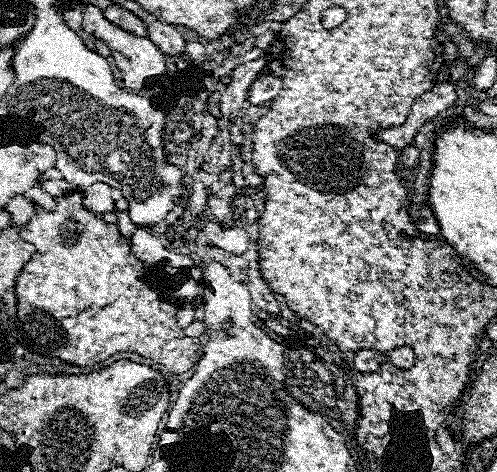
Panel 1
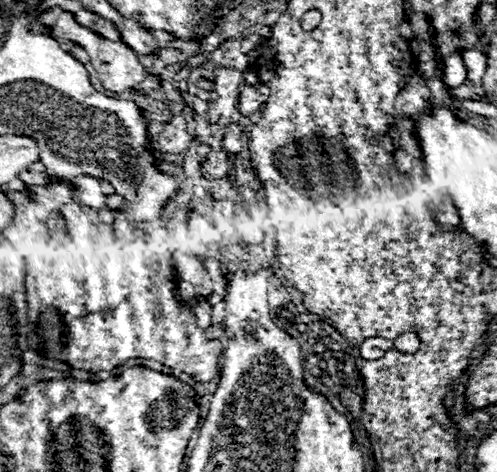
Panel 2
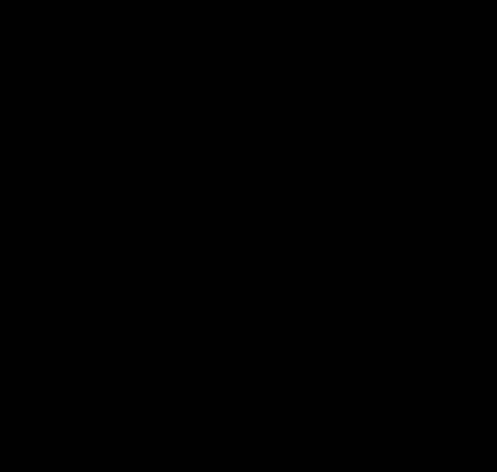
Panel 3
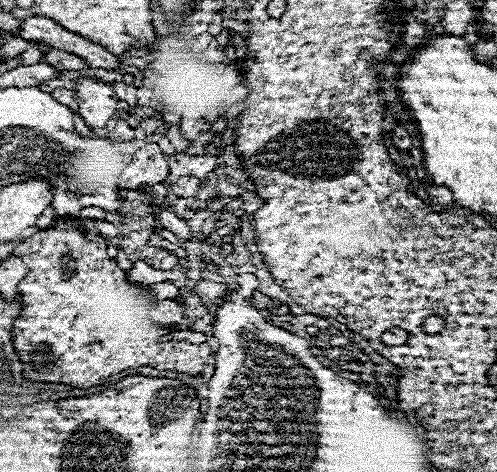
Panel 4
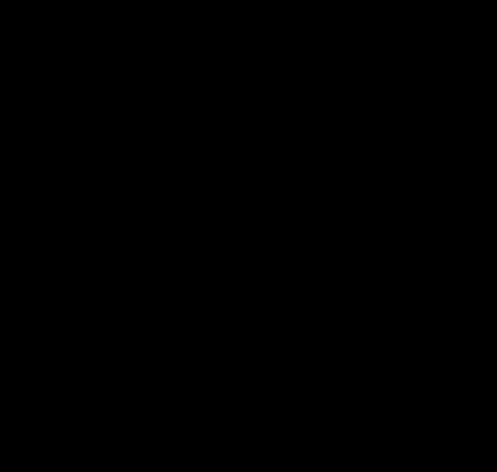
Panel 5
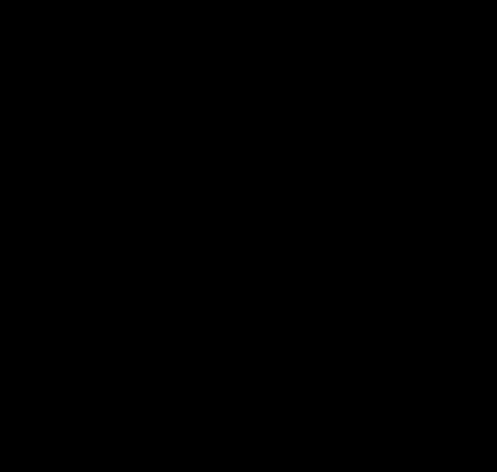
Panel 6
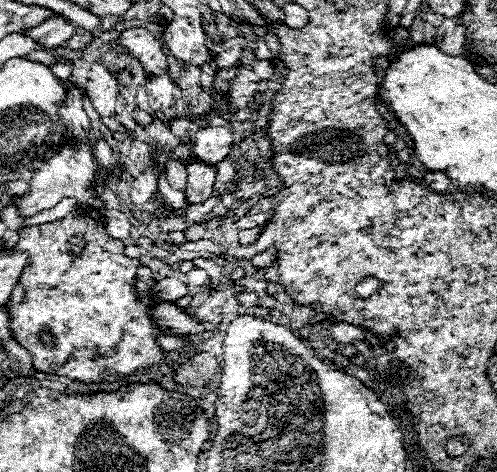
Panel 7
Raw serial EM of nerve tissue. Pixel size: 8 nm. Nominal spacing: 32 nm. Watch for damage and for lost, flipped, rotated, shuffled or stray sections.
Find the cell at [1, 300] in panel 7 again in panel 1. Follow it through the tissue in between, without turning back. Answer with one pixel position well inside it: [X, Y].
[21, 210]

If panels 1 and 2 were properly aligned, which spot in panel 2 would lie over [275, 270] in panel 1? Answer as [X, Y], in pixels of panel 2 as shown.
[292, 266]

